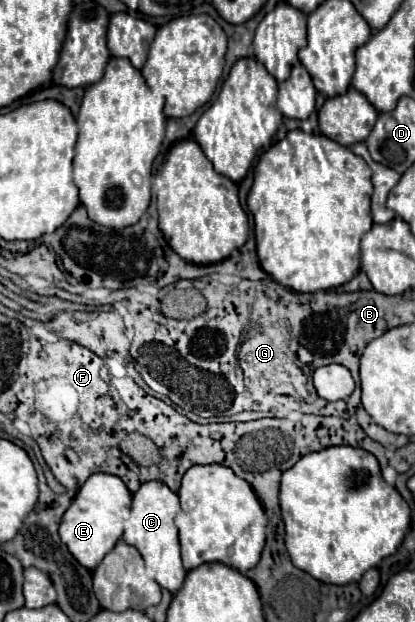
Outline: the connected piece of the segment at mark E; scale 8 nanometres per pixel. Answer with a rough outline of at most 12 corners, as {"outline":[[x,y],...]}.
{"outline":[[114,474],[82,484],[62,542],[94,570],[124,536],[134,493]]}

